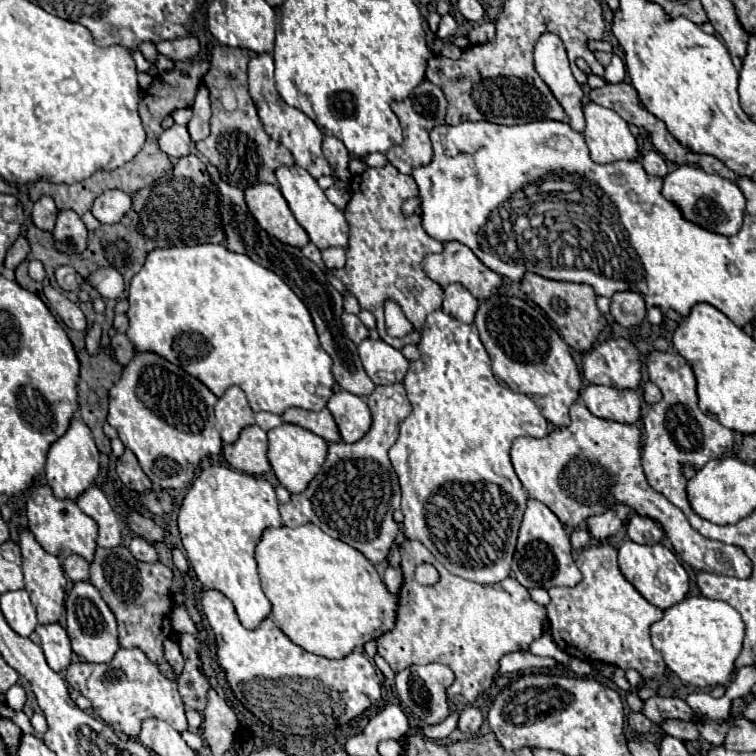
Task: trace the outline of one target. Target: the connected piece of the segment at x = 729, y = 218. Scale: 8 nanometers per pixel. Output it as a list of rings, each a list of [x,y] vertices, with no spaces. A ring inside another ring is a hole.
[[[688,164],[678,166],[674,172],[670,172],[664,178],[662,194],[664,194],[664,198],[672,200],[684,212],[684,218],[692,220],[694,224],[700,224],[702,228],[720,232],[724,236],[734,236],[742,226],[746,198],[734,182],[730,182],[722,176],[708,174],[702,168],[688,166]]]

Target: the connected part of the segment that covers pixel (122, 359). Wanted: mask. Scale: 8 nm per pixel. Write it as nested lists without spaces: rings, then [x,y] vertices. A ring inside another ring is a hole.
[[[117,333],[112,337],[111,346],[114,348],[115,354],[118,356],[118,362],[120,362],[122,366],[126,366],[126,364],[132,360],[132,356],[136,354],[136,352],[134,352],[134,344],[130,342],[125,333]]]

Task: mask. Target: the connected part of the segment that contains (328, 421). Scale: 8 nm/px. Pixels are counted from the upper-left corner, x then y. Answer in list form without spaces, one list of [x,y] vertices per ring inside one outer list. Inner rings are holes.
[[[288,408],[282,414],[282,420],[296,424],[296,426],[302,426],[302,428],[314,432],[316,436],[324,438],[326,442],[340,442],[336,422],[326,408],[320,412],[310,412],[310,410],[302,410],[302,408]]]

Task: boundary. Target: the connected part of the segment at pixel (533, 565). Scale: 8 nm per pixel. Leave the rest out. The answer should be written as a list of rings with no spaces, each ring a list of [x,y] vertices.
[[[528,500],[524,520],[520,524],[518,546],[514,552],[512,572],[516,580],[530,588],[554,588],[554,586],[576,586],[582,582],[582,572],[576,568],[572,558],[570,536],[566,534],[558,516],[538,500]]]

